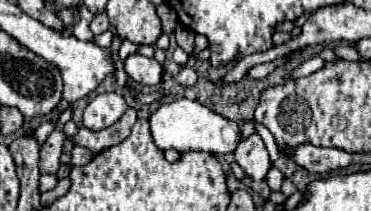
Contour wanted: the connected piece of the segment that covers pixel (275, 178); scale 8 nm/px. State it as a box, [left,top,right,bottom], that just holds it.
[266,167,284,191]

